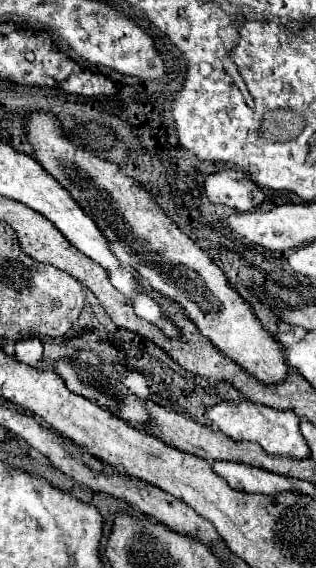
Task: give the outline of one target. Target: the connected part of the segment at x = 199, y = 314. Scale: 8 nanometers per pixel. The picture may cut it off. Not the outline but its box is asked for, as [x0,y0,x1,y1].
[27,112,291,384]

